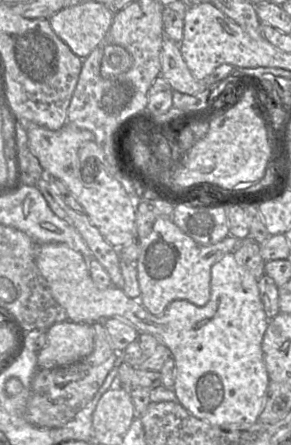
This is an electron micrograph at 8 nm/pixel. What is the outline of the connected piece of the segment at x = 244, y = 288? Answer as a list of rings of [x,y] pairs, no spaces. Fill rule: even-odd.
[[[36,243],[36,257],[35,262],[39,271],[46,279],[49,284],[51,293],[54,299],[62,306],[67,312],[68,318],[72,322],[76,323],[95,323],[103,322],[108,318],[118,318],[121,320],[127,321],[131,324],[139,334],[151,334],[157,337],[164,345],[166,345],[172,352],[172,357],[176,365],[176,378],[174,385],[174,392],[178,398],[178,403],[180,403],[184,408],[186,408],[193,416],[196,418],[205,420],[215,426],[224,426],[224,425],[252,425],[259,420],[260,414],[262,413],[267,398],[267,390],[270,383],[270,378],[266,369],[264,355],[262,350],[262,340],[269,325],[270,319],[267,317],[263,303],[260,298],[259,288],[257,280],[253,274],[244,266],[239,264],[234,257],[234,254],[226,254],[220,261],[215,263],[211,268],[211,295],[208,303],[204,306],[197,306],[187,300],[175,300],[172,301],[163,314],[153,315],[151,314],[140,302],[138,299],[129,298],[121,288],[112,286],[109,288],[101,289],[98,288],[93,282],[88,265],[79,252],[71,249],[65,244],[62,243],[46,243],[46,244],[37,244]]]

